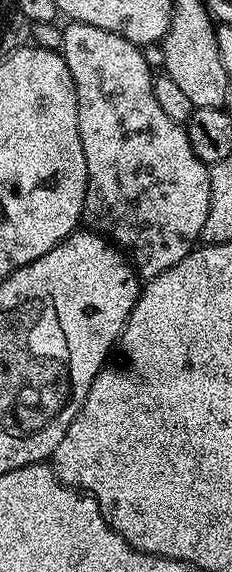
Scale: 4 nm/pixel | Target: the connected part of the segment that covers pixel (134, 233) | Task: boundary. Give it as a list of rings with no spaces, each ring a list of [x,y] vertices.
[[[69,21],[63,27],[59,54],[65,58],[77,90],[79,137],[87,157],[89,184],[81,223],[124,249],[138,276],[145,281],[151,280],[183,261],[201,239],[211,205],[210,164],[195,157],[184,126],[171,121],[171,117],[163,113],[159,101],[155,101],[155,75],[138,44],[95,25]]]

